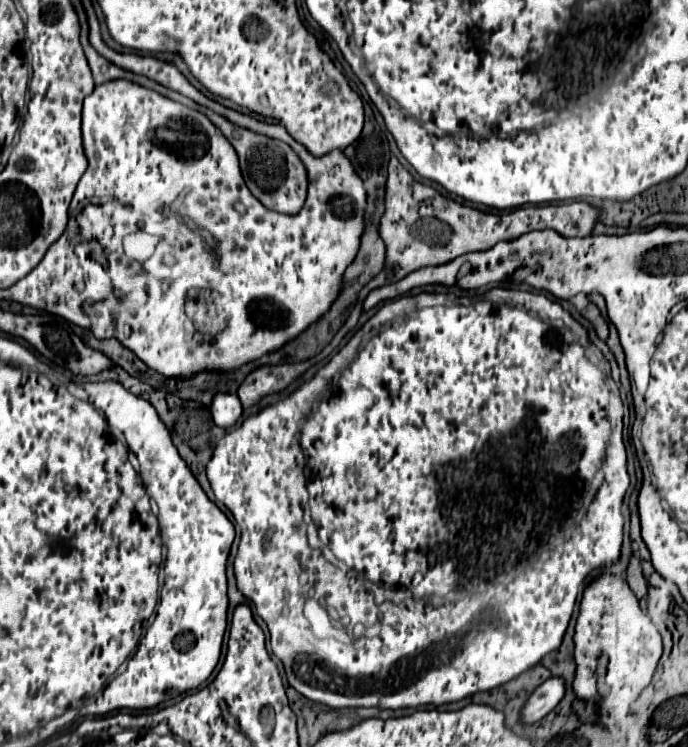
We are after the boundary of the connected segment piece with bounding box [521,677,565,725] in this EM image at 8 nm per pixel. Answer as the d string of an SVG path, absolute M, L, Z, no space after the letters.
M561 677L547 679L543 685L539 685L533 695L527 699L527 703L521 709L521 723L533 725L541 721L553 707L563 699L565 695L565 683Z

